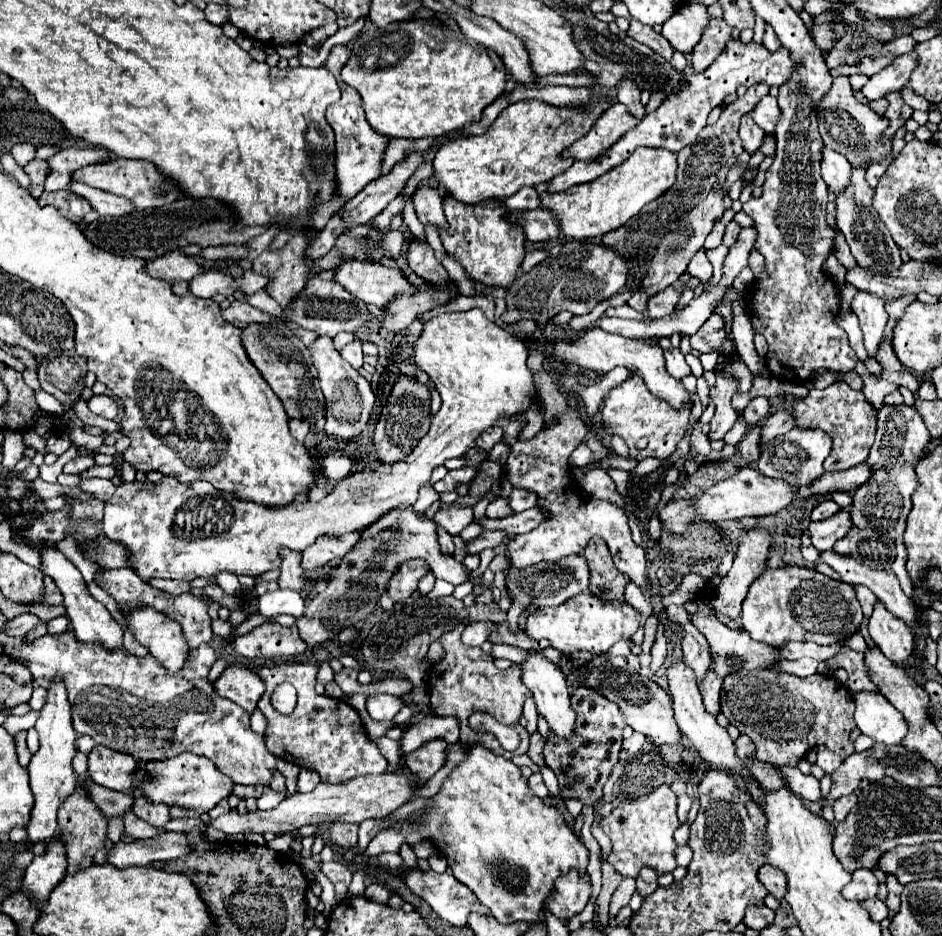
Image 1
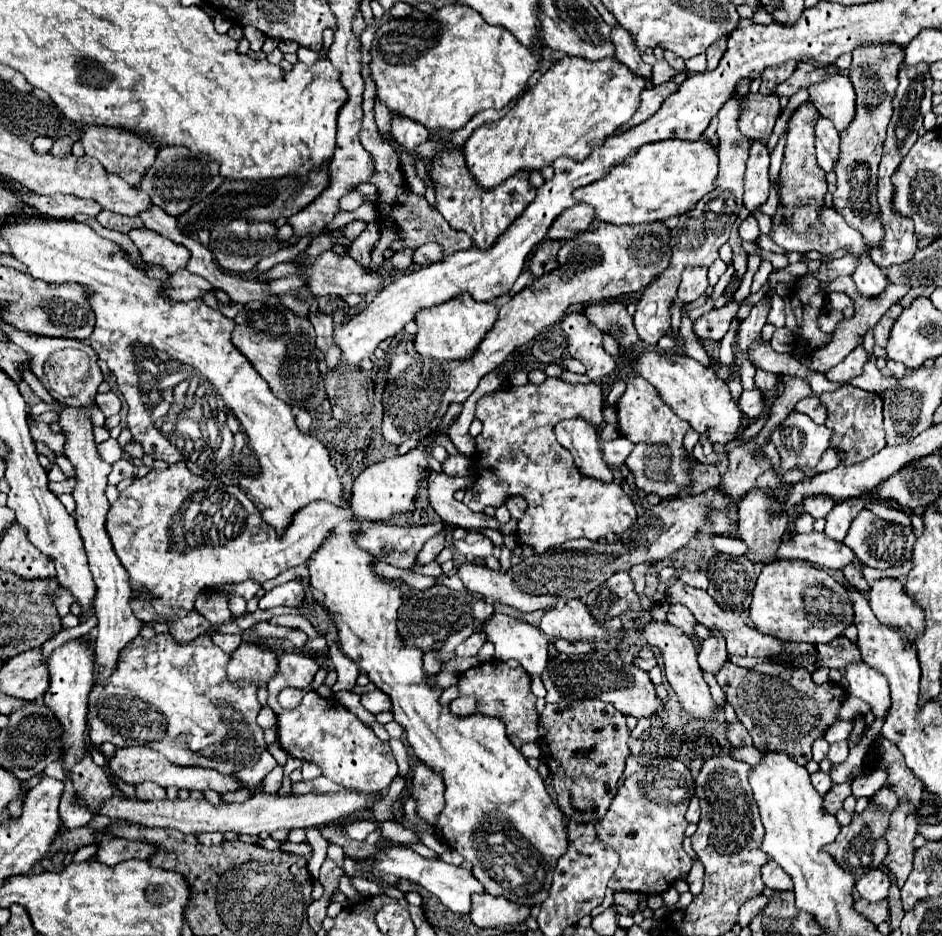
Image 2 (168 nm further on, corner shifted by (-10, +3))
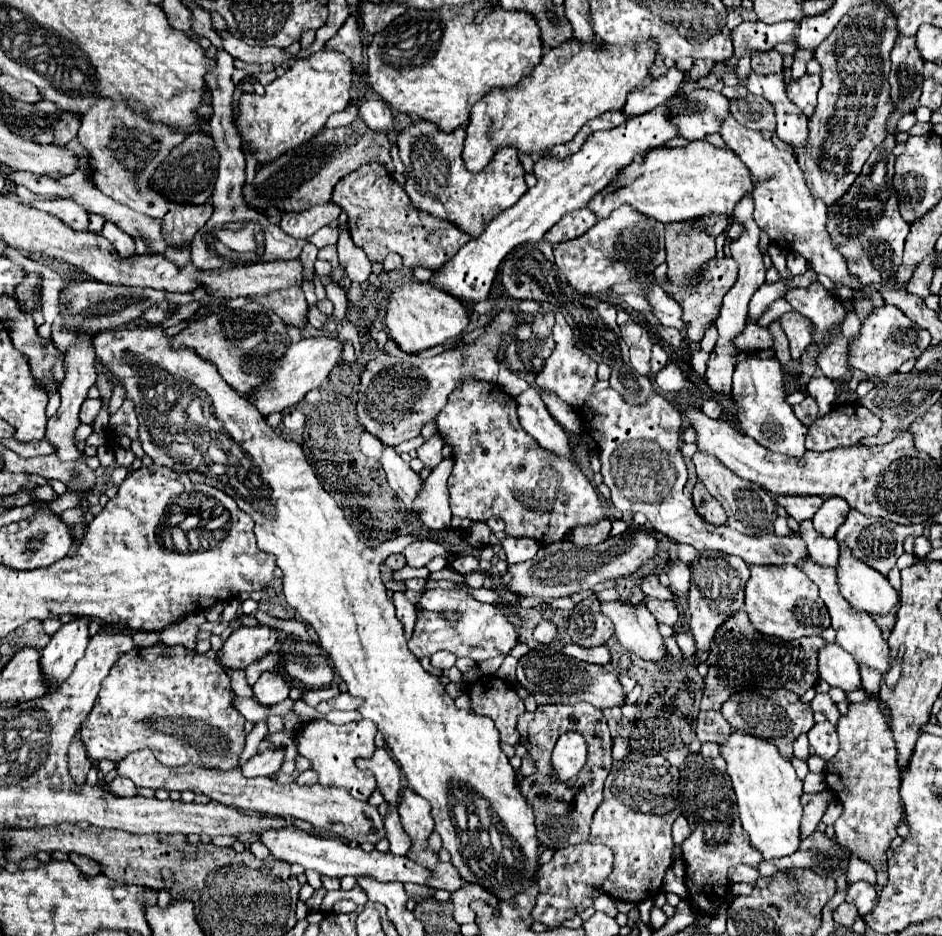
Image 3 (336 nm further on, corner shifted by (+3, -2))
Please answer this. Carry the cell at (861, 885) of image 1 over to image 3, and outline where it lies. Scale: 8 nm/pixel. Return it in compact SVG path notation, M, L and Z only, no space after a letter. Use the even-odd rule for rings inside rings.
M868 881L852 883L846 891L846 903L852 903L858 907L858 913L864 917L876 907L876 889Z

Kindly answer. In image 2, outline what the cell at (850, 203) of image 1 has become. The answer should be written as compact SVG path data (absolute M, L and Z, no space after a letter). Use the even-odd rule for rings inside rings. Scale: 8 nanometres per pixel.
M859 46L853 52L849 78L857 94L857 110L851 126L843 130L839 158L835 162L837 190L833 192L833 208L845 222L857 228L869 246L881 246L883 228L877 220L877 164L883 154L885 130L893 114L893 96L897 90L897 68L903 62L903 46Z

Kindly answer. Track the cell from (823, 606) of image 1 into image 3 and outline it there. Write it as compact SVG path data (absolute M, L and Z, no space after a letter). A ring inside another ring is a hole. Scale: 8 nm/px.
M752 565L746 583L744 609L756 631L784 641L822 635L822 631L830 627L830 615L818 595L818 587L814 587L806 573L796 565Z

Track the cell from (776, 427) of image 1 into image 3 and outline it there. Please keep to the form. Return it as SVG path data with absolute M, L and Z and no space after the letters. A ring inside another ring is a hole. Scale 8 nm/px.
M808 395L802 403L798 403L798 405L794 405L792 407L794 409L794 415L798 417L798 419L802 419L802 423L808 427L810 423L814 423L816 421L816 417L818 417L818 405L816 405L816 401Z

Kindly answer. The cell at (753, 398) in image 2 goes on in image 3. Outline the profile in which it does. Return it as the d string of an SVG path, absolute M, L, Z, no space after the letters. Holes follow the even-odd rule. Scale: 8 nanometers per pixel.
M706 399L706 401L702 401L702 409L704 409L704 413L706 413L708 417L712 417L712 419L720 419L720 417L724 415L724 407L722 407L716 399Z

